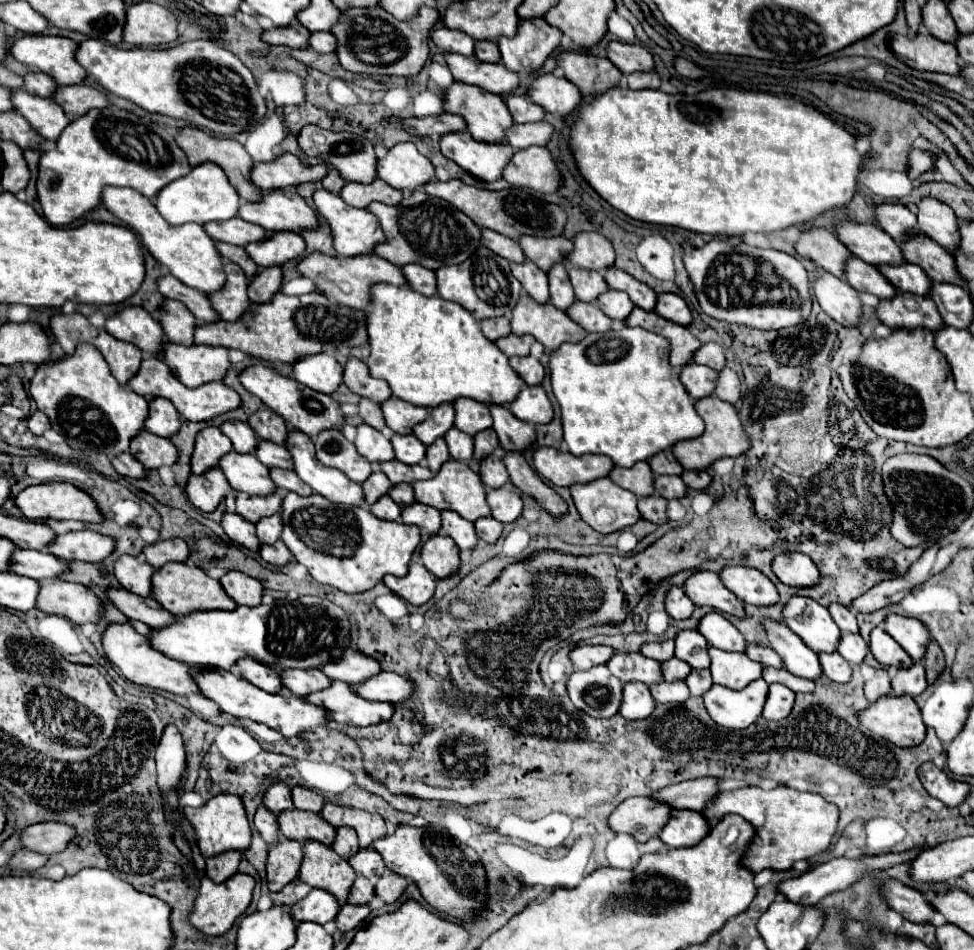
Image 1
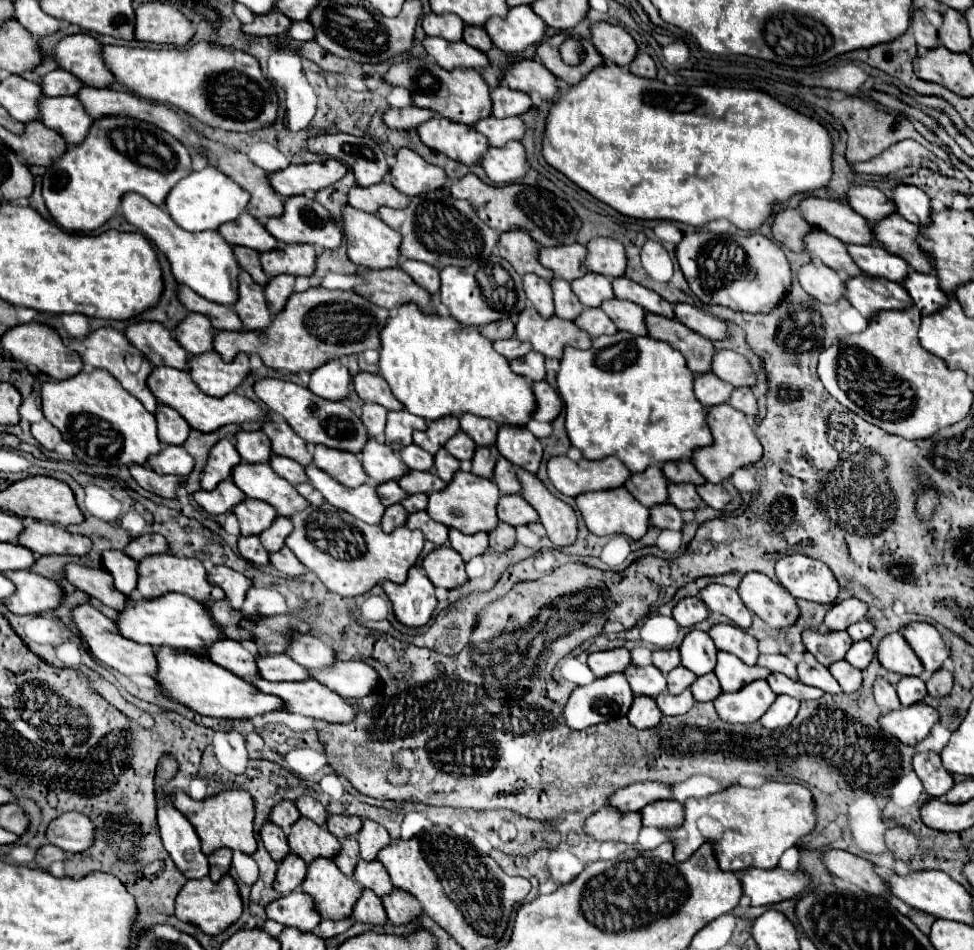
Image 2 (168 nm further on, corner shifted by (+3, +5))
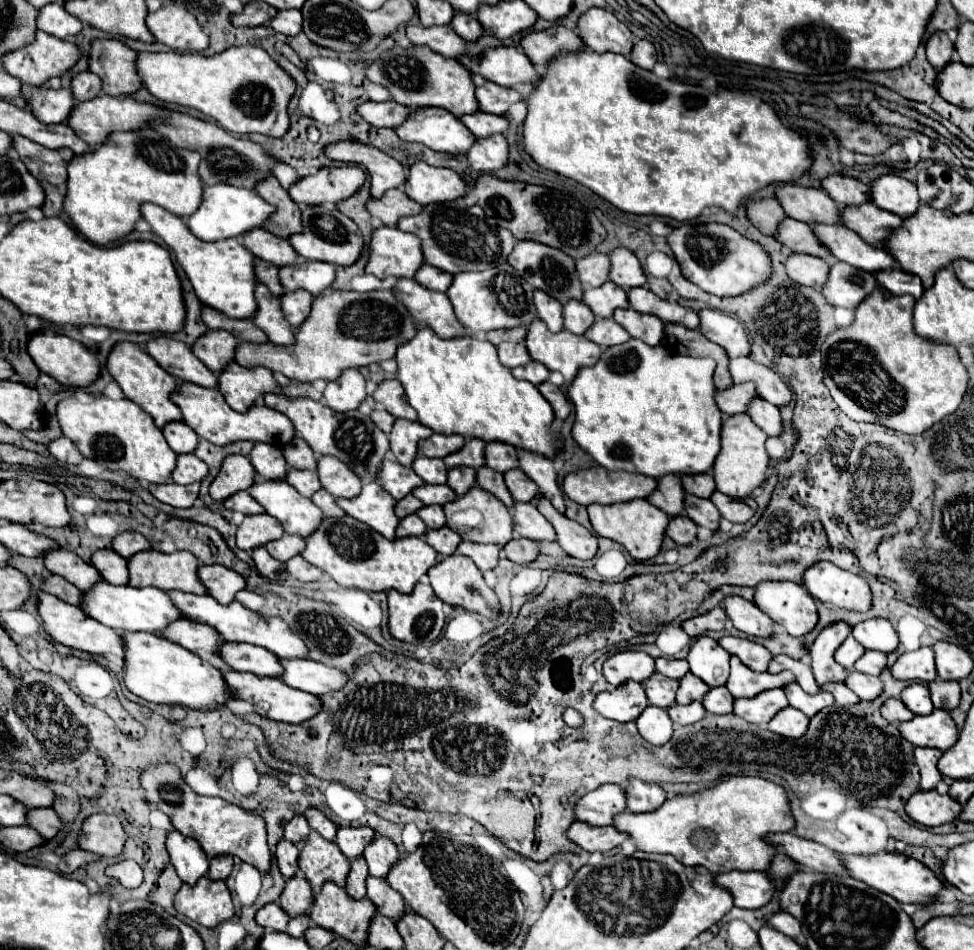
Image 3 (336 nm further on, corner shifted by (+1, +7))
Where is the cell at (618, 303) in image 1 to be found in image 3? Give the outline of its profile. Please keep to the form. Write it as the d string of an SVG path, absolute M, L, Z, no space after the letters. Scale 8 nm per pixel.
M632 308L616 310L614 320L632 336L650 346L660 346L664 342L664 322L652 314L640 314Z

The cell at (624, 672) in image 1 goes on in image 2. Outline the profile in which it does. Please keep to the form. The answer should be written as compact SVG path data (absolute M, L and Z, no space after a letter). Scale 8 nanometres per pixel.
M628 666L624 670L624 676L628 678L628 684L632 686L634 694L646 694L646 696L658 696L666 692L666 678L656 666Z

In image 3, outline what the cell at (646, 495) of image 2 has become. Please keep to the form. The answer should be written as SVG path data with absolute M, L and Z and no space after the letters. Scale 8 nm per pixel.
M666 474L658 480L658 490L648 498L648 502L664 510L670 518L676 518L684 514L684 498L686 498L686 492L682 488L680 476Z

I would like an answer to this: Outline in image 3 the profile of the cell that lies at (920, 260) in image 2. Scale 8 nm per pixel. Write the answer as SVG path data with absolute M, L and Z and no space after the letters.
M872 202L860 206L844 206L840 210L840 218L846 228L860 234L860 238L872 246L884 246L886 236L902 224L900 216L882 210Z

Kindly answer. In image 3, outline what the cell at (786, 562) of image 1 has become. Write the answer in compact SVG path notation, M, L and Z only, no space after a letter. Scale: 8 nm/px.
M818 562L806 570L802 586L824 604L856 612L866 612L872 606L872 592L866 580L830 562Z

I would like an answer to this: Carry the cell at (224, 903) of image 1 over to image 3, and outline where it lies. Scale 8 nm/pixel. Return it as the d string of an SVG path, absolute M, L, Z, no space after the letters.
M206 876L198 880L196 886L182 884L174 898L174 908L206 928L216 928L220 922L234 916L234 906L226 882L212 882Z

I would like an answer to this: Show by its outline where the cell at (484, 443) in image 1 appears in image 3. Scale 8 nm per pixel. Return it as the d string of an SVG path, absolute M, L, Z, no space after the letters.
M482 466L482 468L478 468L476 484L478 484L482 490L490 492L492 496L496 496L498 500L502 500L502 504L504 504L506 508L512 508L514 498L510 496L510 492L508 492L508 488L506 488L506 484L504 484L504 476L502 476L502 474L492 472L488 466Z

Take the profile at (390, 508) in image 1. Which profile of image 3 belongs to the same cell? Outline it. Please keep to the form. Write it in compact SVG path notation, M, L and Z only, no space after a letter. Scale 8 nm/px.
M412 514L412 516L406 516L404 520L400 520L398 524L398 530L396 530L396 538L406 538L406 536L424 536L426 534L426 524L422 524L422 520Z

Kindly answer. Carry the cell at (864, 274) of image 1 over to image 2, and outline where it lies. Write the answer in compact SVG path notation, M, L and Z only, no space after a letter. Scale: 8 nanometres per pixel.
M814 230L804 238L804 246L810 252L810 256L820 258L826 266L840 272L842 276L856 278L862 274L862 270L852 262L852 256L846 250L846 244L832 238L824 230Z

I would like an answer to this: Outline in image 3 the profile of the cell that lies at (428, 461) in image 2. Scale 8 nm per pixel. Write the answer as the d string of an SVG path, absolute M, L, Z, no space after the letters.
M418 456L414 460L414 472L426 482L426 484L446 484L448 480L448 468L440 458L426 458Z

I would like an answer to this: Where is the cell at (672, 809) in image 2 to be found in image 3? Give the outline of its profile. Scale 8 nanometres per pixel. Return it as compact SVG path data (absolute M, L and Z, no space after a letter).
M628 778L626 786L626 808L630 812L650 812L664 804L666 792L658 784L648 784L638 778Z

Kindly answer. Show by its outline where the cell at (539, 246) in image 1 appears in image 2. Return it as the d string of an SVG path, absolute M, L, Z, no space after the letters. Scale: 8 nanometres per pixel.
M574 242L568 246L540 246L538 260L544 268L552 270L556 278L564 278L572 282L572 278L580 278L588 268L584 266L584 256L586 256L586 246Z

